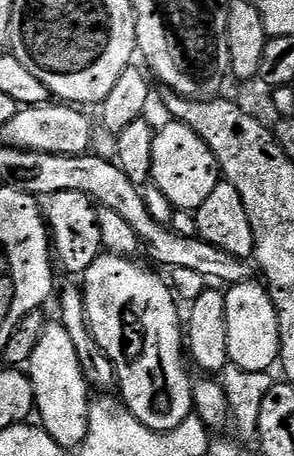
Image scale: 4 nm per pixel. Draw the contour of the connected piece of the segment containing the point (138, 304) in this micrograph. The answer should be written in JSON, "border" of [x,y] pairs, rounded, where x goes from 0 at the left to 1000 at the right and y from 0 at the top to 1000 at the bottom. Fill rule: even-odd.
{"border":[[[344,557],[282,596],[293,697],[333,759],[388,794],[418,893],[517,947],[575,947],[656,910],[660,833],[639,827],[633,737],[619,726],[619,684],[599,678],[602,651],[561,607],[554,614],[527,605],[514,586],[486,588],[476,575],[463,566]]]}

